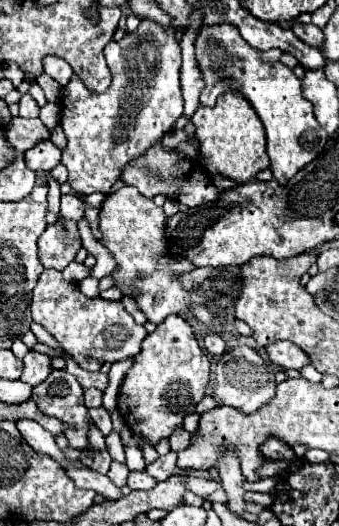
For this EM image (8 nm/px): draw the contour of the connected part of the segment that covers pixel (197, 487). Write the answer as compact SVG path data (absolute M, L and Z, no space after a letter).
M187 477L187 489L193 491L195 495L201 495L201 497L207 497L211 495L213 491L217 491L221 485L215 483L213 479L201 479L201 477Z

